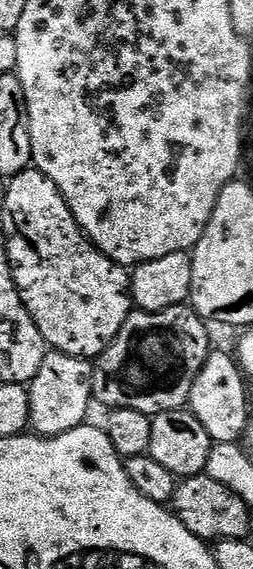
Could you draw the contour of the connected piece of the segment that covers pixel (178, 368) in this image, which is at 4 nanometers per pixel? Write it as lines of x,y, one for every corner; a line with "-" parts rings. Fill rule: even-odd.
177,304
159,312
131,311
120,334
102,351
94,364
94,400
102,403
106,410
127,408
140,410
140,414
156,417
161,412
181,412
189,405
192,386
200,378
200,370
210,357
210,332
193,307

